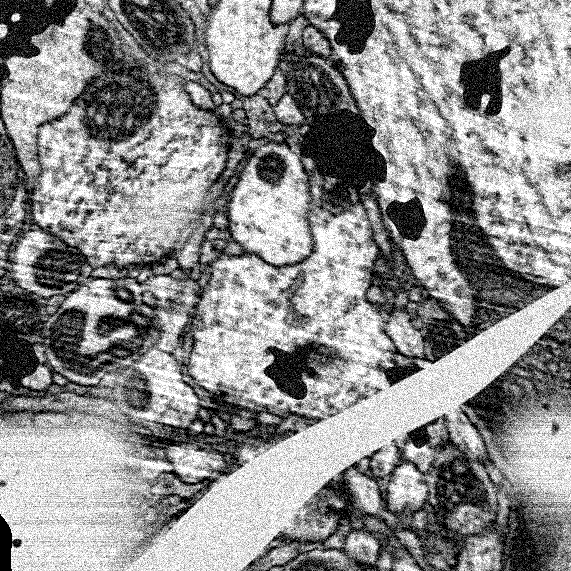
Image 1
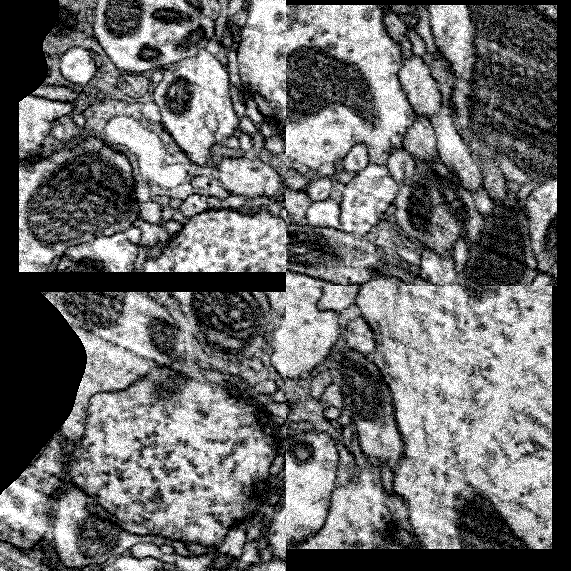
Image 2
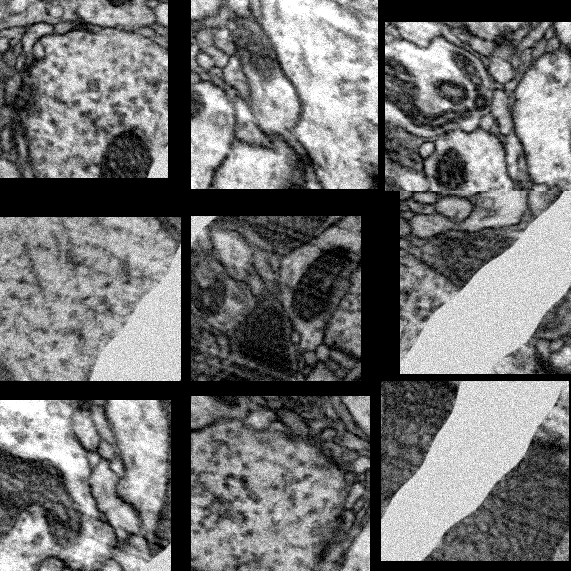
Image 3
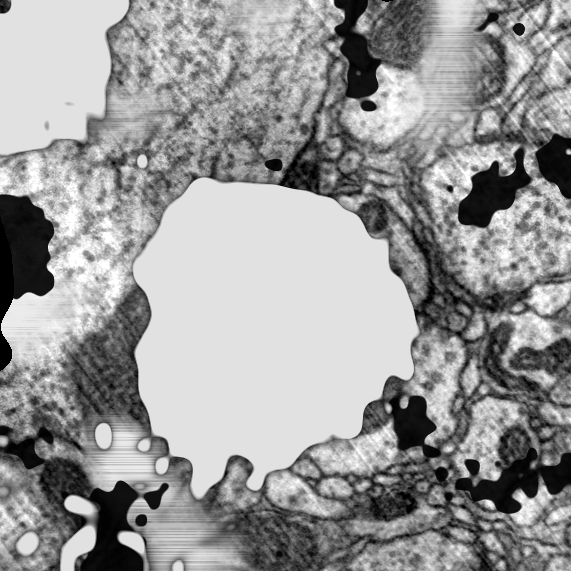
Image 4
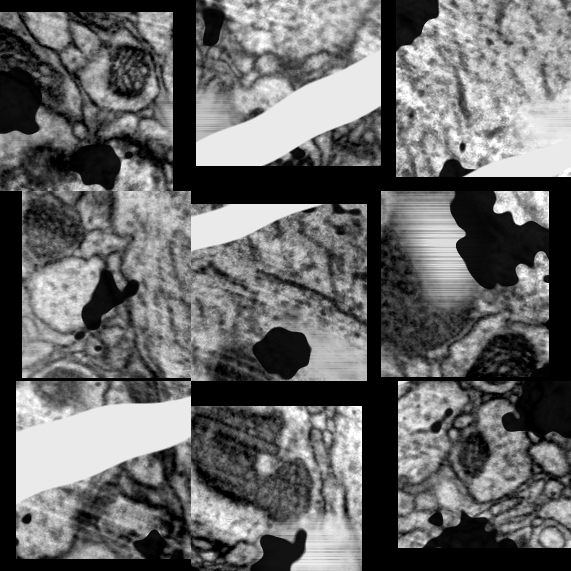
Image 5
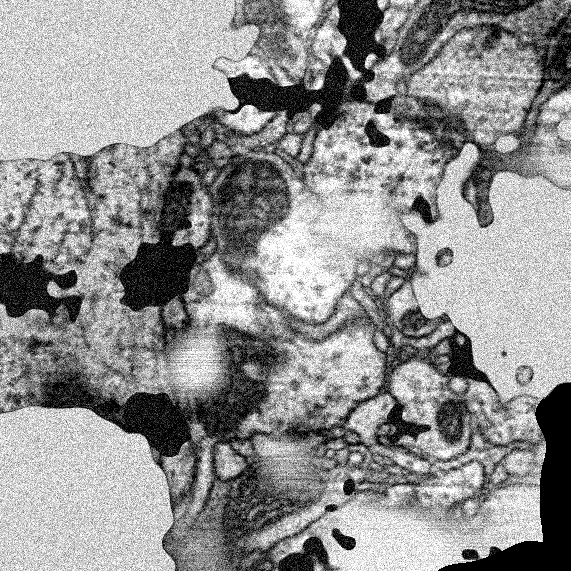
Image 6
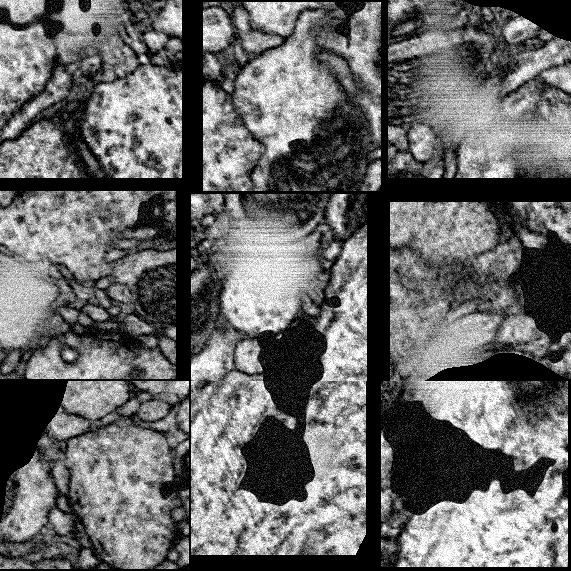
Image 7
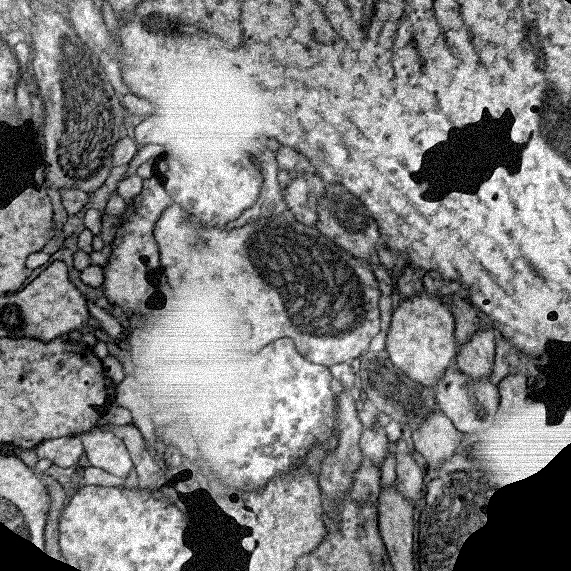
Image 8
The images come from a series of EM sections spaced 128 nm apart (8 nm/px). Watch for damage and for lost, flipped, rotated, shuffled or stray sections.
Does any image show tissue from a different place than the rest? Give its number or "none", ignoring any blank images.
none

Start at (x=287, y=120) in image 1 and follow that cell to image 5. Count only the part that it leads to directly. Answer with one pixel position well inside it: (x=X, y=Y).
(x=111, y=336)

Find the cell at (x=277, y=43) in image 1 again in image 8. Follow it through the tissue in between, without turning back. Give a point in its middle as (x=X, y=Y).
(x=421, y=341)

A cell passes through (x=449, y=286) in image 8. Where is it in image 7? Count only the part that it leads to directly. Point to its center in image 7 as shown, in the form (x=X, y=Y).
(x=315, y=289)

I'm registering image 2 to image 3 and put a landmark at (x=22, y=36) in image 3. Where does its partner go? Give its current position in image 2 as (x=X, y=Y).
(x=170, y=208)

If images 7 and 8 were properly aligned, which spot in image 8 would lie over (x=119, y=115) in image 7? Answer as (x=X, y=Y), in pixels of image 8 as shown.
(x=229, y=449)

